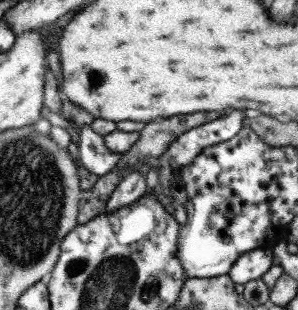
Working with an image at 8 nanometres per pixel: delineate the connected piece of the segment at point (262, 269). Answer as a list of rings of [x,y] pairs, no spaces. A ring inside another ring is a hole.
[[[253,249],[244,252],[233,263],[227,276],[233,284],[245,284],[249,280],[259,279],[273,264],[273,256],[270,251]]]

